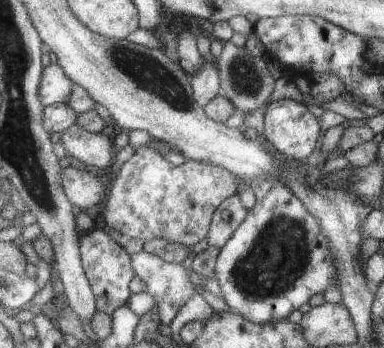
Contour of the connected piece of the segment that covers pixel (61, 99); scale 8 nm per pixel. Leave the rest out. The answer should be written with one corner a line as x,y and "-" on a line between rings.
58,62
49,64
44,68
42,78
40,98
45,107
51,104
67,104
71,99
73,86
76,83
67,75
63,66

